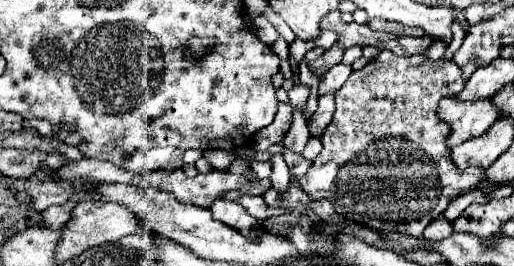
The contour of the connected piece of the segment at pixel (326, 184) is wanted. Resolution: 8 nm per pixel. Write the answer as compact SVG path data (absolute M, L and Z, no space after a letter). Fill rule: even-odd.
M382 50L382 54L372 60L368 66L364 66L362 70L354 70L346 84L334 94L334 102L336 102L336 112L334 112L334 118L330 122L330 126L326 128L326 134L322 138L322 152L318 154L318 158L312 162L310 170L300 176L300 178L294 178L300 188L312 198L312 200L328 200L334 204L334 210L336 214L344 216L346 220L352 220L360 226L366 226L366 228L374 228L374 230L398 230L398 232L406 232L410 236L416 236L420 238L422 236L422 230L436 218L440 216L448 202L458 196L460 192L470 192L470 190L476 190L482 180L484 180L484 168L466 168L466 172L460 172L454 162L450 160L450 150L446 148L446 138L448 138L448 124L442 122L438 116L436 116L436 108L438 108L438 102L440 98L446 98L446 96L452 96L452 94L458 94L460 90L464 88L464 78L460 74L460 68L450 60L450 62L442 62L442 60L434 60L434 62L426 62L426 56L396 56L392 54L390 50Z

